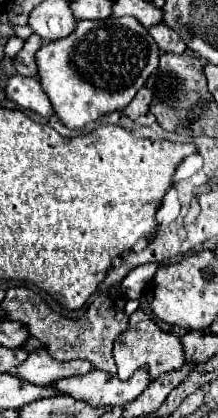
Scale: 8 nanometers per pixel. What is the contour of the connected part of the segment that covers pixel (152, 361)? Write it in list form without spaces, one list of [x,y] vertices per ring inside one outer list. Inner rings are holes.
[[[137,309],[137,311],[129,317],[129,329],[123,331],[123,333],[115,339],[113,357],[115,357],[117,369],[119,369],[117,375],[119,375],[119,379],[123,379],[123,381],[127,381],[139,367],[147,369],[149,375],[151,375],[151,379],[157,379],[157,377],[163,375],[163,373],[177,371],[177,369],[185,363],[181,337],[159,329],[159,325],[155,325],[155,321],[153,321],[143,309]]]

